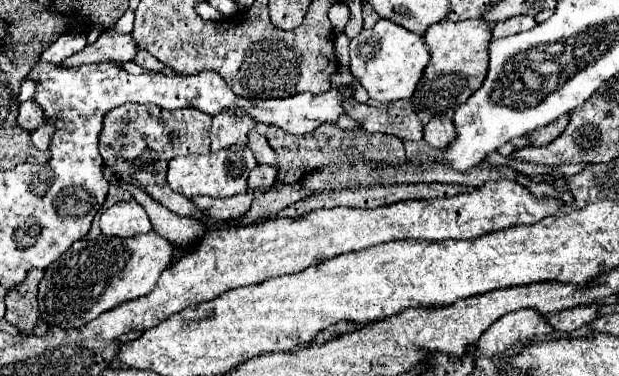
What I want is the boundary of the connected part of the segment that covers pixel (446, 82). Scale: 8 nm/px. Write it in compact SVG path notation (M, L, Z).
M467 19L459 23L441 21L427 29L425 43L431 51L431 61L419 81L411 101L431 115L453 115L453 111L475 93L487 77L487 45L491 43L491 25L485 19Z

